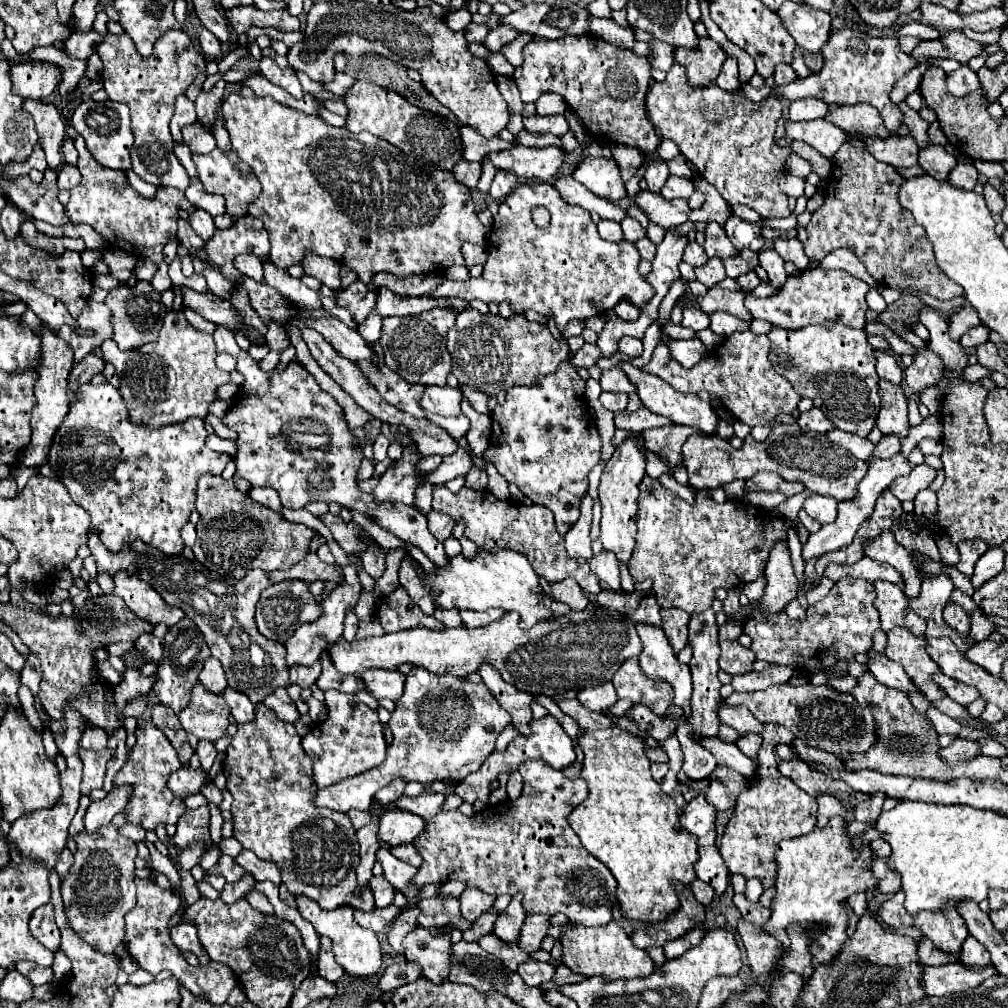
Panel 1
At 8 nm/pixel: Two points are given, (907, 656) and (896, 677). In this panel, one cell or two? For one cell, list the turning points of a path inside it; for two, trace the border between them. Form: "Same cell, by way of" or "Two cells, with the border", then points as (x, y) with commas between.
Two cells, with the border (884, 653), (890, 660), (904, 667), (906, 674), (914, 681), (916, 686), (922, 689), (923, 694)

